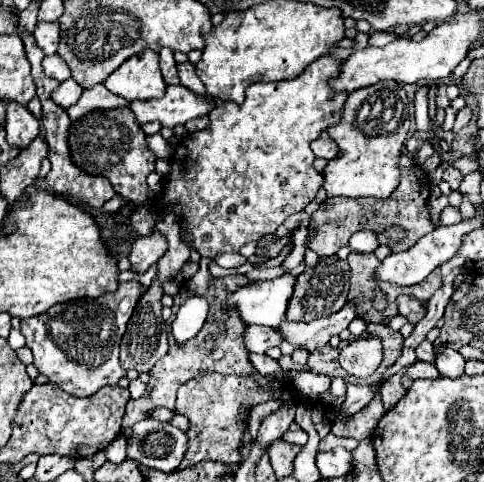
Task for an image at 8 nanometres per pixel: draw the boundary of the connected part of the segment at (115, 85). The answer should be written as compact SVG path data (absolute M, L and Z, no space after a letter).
M153 50L139 52L137 56L125 60L125 64L103 80L103 86L127 100L161 98L167 88L159 70L159 56Z

